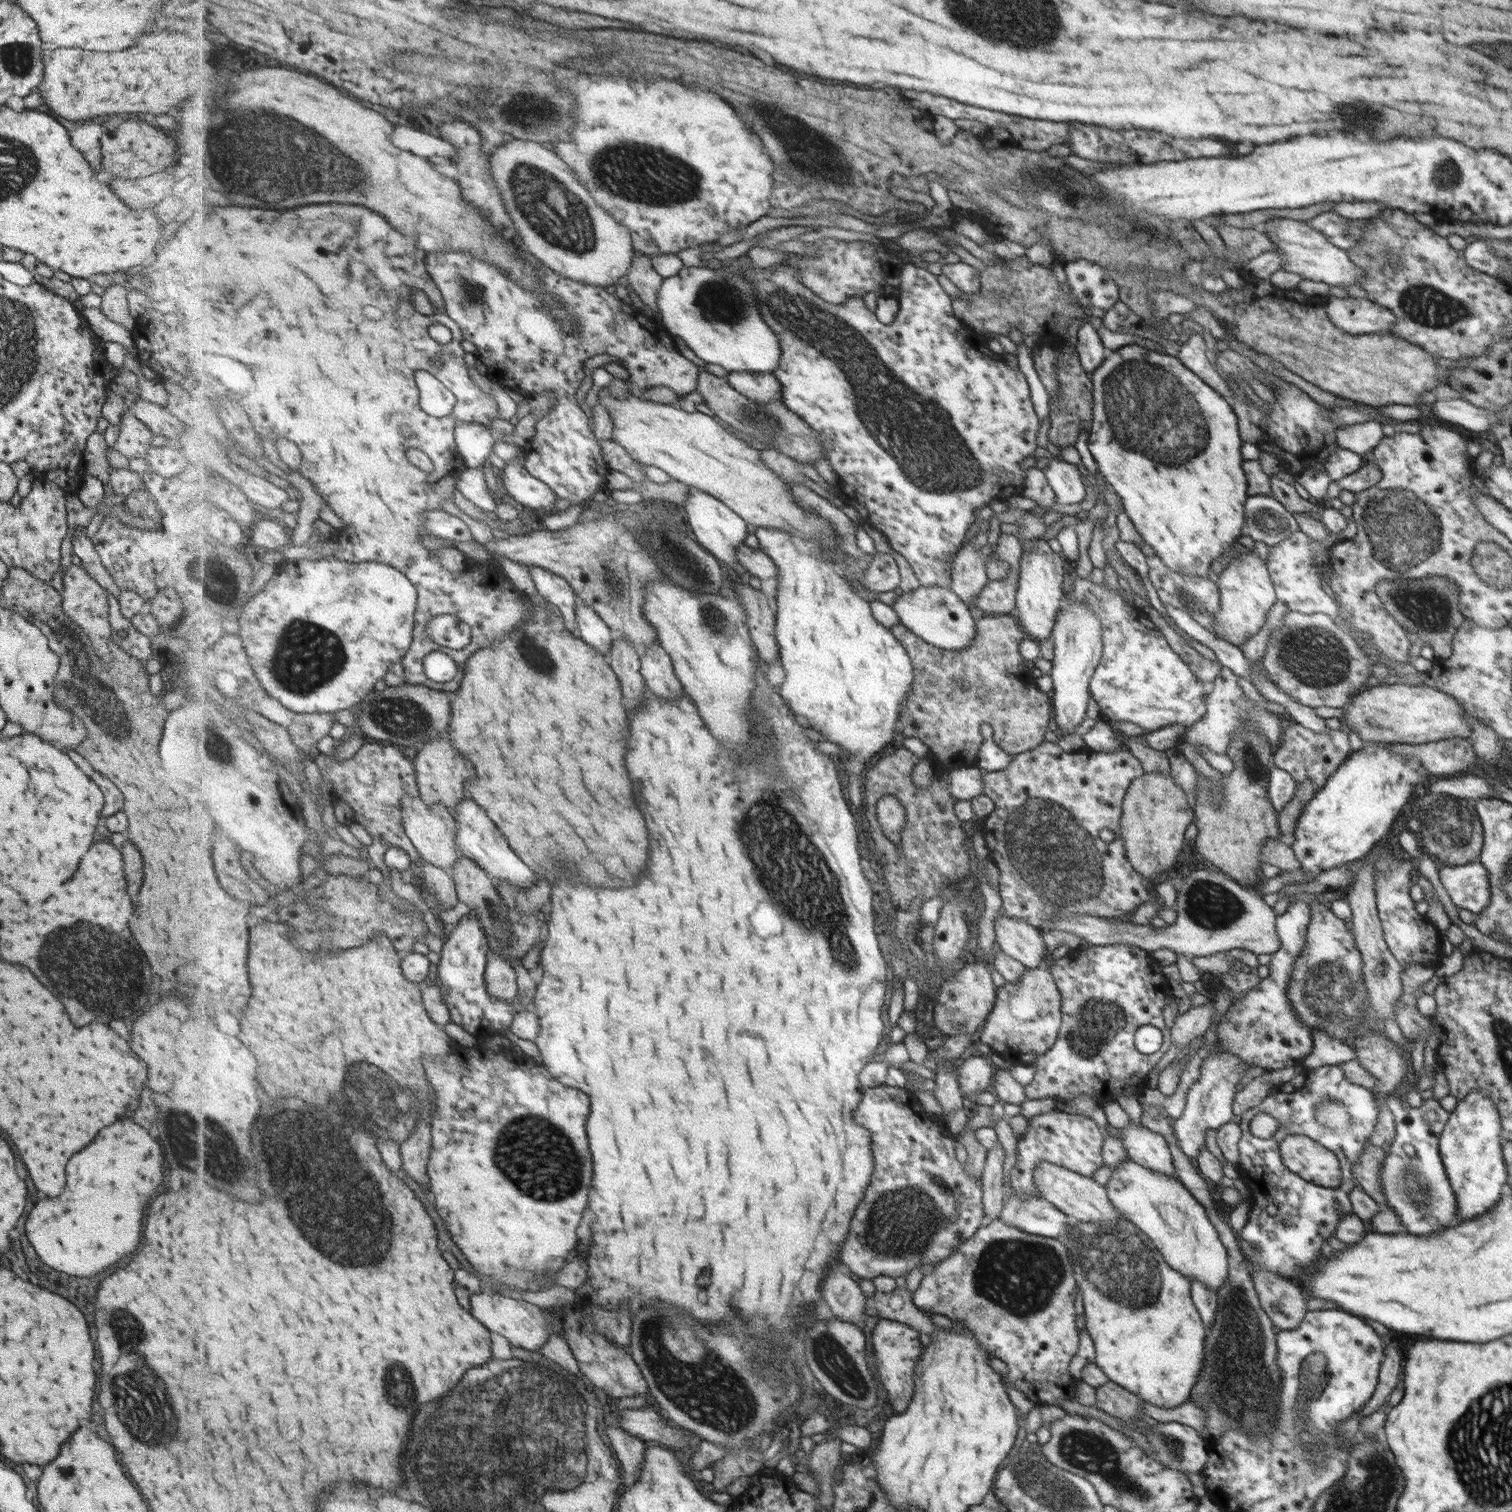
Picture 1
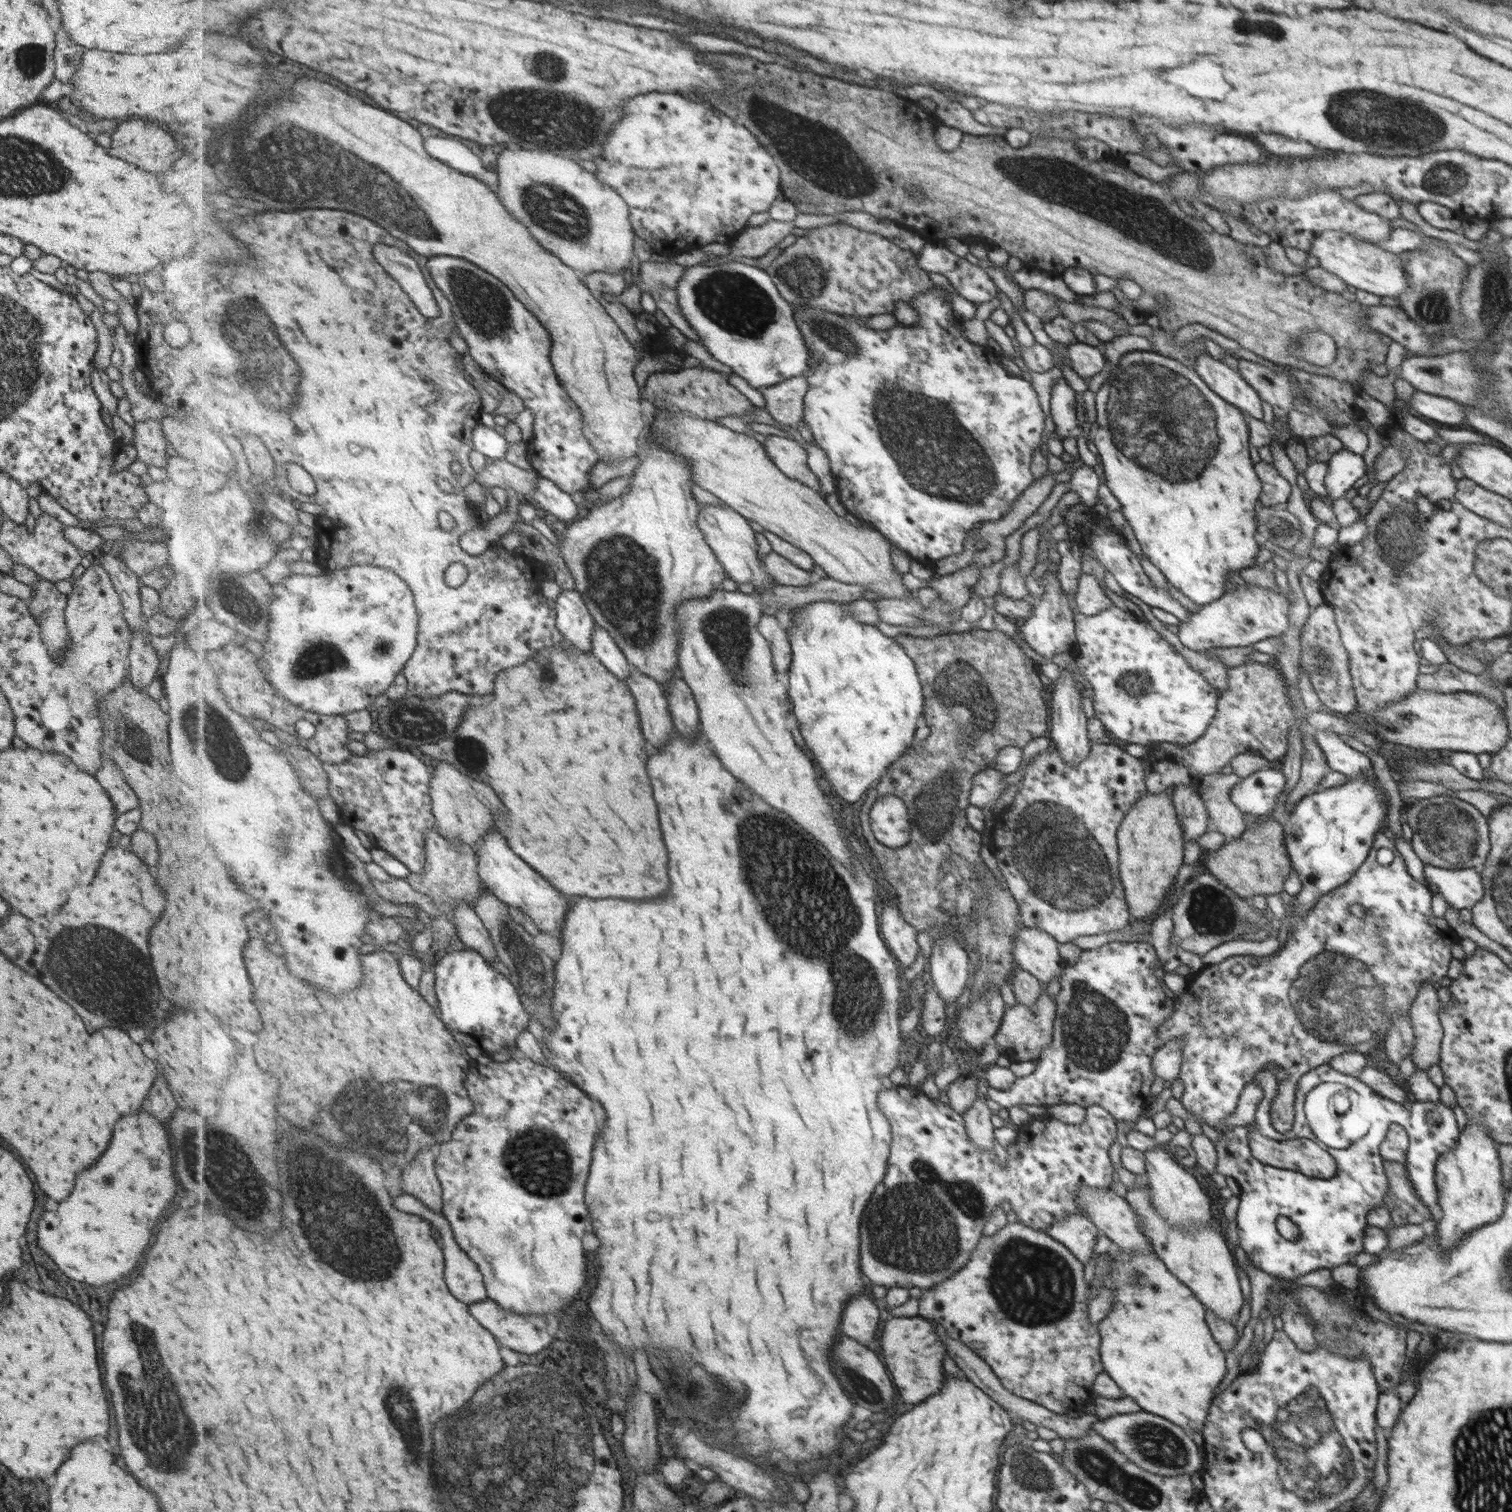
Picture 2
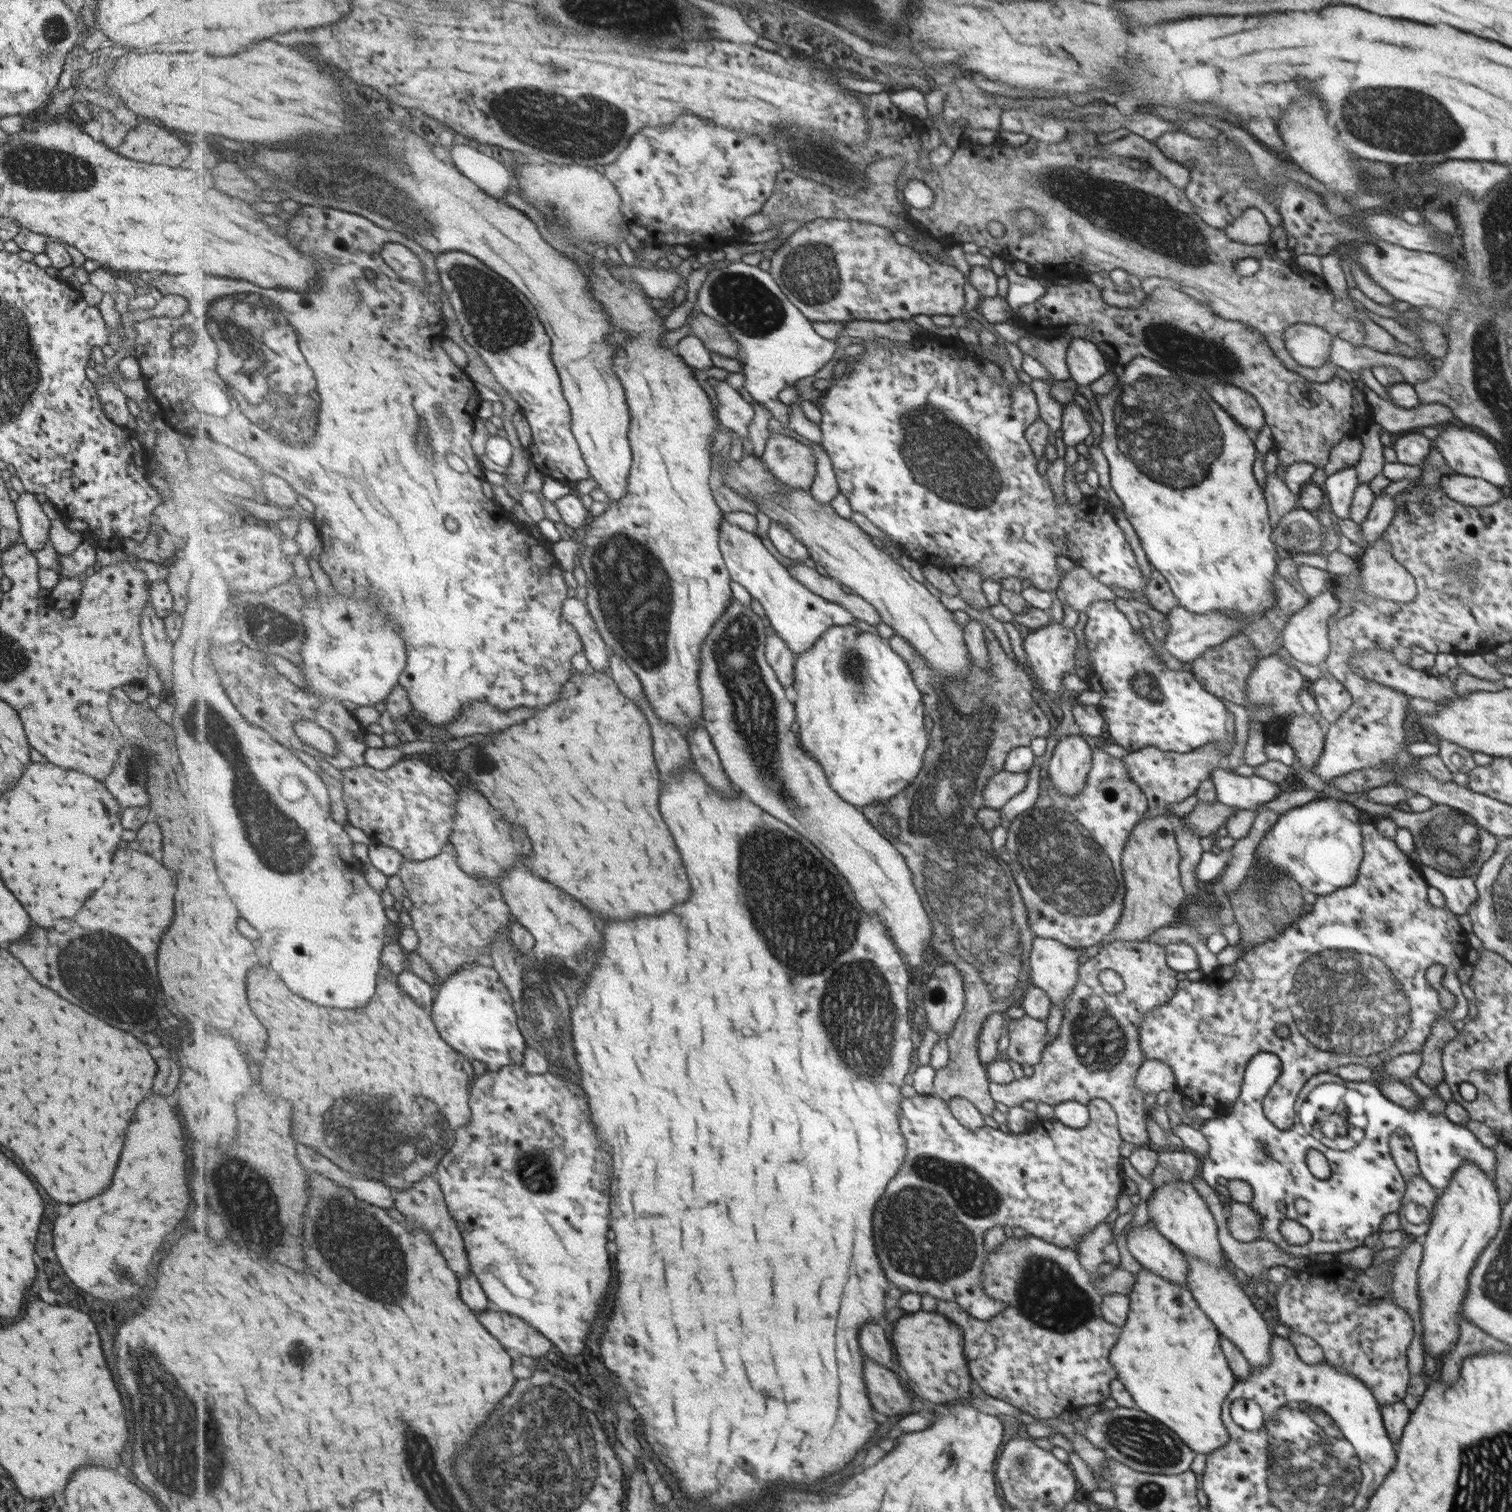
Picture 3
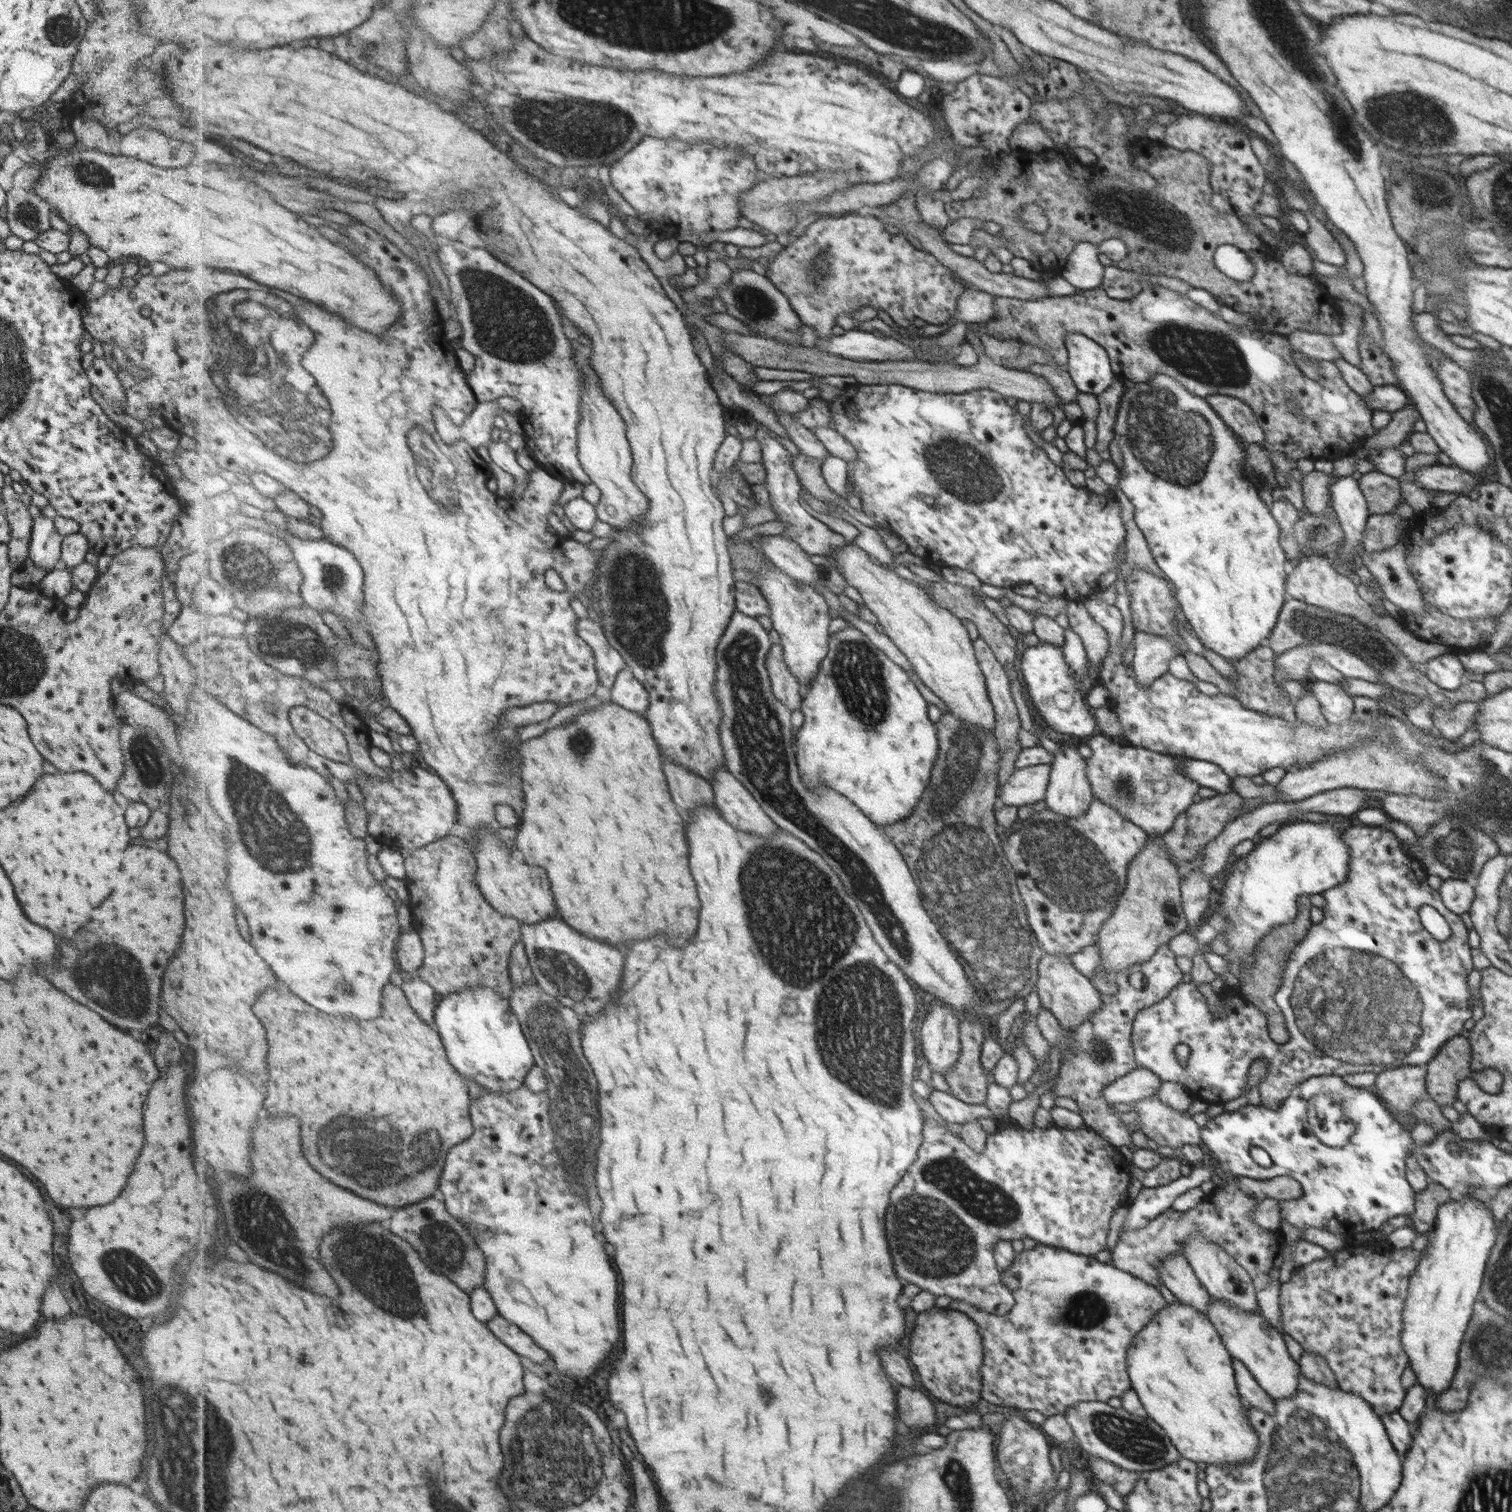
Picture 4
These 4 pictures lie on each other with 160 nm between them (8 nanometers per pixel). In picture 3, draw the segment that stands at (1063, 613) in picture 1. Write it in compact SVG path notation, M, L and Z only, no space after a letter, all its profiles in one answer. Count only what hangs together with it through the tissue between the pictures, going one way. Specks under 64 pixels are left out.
M1069 734L1057 740L1045 765L1049 780L1058 793L1068 797L1079 792L1090 769L1091 759L1092 748L1081 735Z

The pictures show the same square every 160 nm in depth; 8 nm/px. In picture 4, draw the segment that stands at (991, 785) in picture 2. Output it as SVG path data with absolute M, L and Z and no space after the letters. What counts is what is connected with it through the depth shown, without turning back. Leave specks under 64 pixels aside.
M1046 764L1015 769L1001 785L998 795L1000 805L1033 805L1043 799L1049 771L1050 765Z

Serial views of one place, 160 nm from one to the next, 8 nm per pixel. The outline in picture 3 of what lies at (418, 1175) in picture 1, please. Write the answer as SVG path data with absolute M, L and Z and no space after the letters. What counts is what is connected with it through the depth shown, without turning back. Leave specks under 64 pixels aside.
M424 1176L421 1177L421 1180L415 1181L411 1188L401 1189L396 1193L396 1207L406 1218L405 1226L411 1228L412 1231L429 1231L432 1234L441 1252L446 1256L449 1268L452 1268L459 1278L474 1274L460 1225L448 1209L442 1186L437 1177Z

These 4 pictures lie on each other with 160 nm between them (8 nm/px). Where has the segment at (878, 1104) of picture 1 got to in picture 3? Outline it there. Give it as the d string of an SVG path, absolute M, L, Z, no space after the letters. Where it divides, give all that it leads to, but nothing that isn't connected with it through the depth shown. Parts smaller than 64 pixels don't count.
M917 1095L905 1097L901 1101L901 1132L905 1132L905 1164L901 1165L901 1172L896 1172L897 1176L893 1177L893 1184L889 1188L885 1187L885 1196L881 1197L881 1204L876 1204L877 1212L873 1215L873 1236L877 1236L877 1244L881 1240L881 1248L877 1248L877 1260L881 1260L881 1268L885 1268L885 1278L903 1292L912 1292L919 1295L930 1294L935 1299L954 1300L961 1304L965 1311L979 1320L988 1320L990 1316L1001 1312L1005 1308L1005 1303L994 1298L989 1298L980 1287L980 1274L983 1272L983 1264L987 1260L987 1250L983 1247L984 1235L989 1228L997 1226L1020 1227L1028 1235L1035 1238L1048 1241L1049 1244L1058 1245L1061 1248L1074 1250L1081 1235L1094 1229L1096 1224L1103 1222L1103 1218L1111 1212L1115 1206L1115 1196L1121 1188L1119 1182L1119 1136L1115 1128L1114 1109L1108 1103L1101 1099L1091 1099L1086 1103L1089 1113L1088 1123L1083 1128L1069 1128L1054 1119L1043 1120L1042 1124L1035 1126L1031 1132L1019 1133L1019 1135L1008 1134L993 1129L987 1125L976 1129L965 1128L960 1121L952 1115L949 1104L943 1099L934 1095Z

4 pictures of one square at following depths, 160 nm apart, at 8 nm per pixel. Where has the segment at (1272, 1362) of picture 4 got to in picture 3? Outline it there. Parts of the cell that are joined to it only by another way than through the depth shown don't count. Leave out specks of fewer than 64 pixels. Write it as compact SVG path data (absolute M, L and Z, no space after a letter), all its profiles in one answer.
M1183 1254L1188 1269L1186 1272L1186 1288L1192 1293L1196 1303L1204 1311L1212 1323L1220 1329L1221 1336L1227 1338L1245 1358L1251 1369L1256 1371L1267 1368L1269 1364L1269 1346L1273 1342L1274 1334L1269 1334L1267 1325L1259 1312L1251 1306L1249 1298L1239 1288L1237 1280L1229 1274L1227 1269L1210 1265L1207 1261L1197 1257L1187 1257Z

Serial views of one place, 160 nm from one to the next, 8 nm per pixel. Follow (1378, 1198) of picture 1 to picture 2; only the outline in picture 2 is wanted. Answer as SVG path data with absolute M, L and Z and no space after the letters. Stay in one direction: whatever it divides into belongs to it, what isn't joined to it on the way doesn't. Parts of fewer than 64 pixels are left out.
M1383 1160L1384 1175L1388 1177L1388 1189L1384 1192L1384 1207L1394 1216L1399 1210L1393 1208L1407 1206L1409 1216L1394 1216L1394 1220L1401 1220L1399 1225L1419 1225L1423 1216L1430 1214L1428 1208L1414 1195L1410 1178L1406 1174L1404 1165L1392 1160Z

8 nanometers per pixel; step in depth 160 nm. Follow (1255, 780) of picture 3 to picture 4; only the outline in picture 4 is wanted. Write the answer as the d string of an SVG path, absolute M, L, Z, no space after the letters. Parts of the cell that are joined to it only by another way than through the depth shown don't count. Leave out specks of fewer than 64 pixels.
M1174 756L1180 760L1182 771L1193 779L1198 786L1205 786L1215 790L1218 794L1225 794L1232 790L1230 778L1219 768L1210 762Z

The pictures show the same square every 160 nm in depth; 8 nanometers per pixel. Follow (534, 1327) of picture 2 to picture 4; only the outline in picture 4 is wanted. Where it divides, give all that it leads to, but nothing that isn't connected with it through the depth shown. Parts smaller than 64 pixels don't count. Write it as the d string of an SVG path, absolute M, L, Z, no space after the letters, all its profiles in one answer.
M498 1314L487 1325L493 1333L500 1337L501 1341L509 1345L509 1348L512 1348L518 1355L525 1356L537 1363L543 1363L550 1358L549 1352L541 1348L541 1345L538 1345L537 1341L529 1336L529 1333L524 1332L524 1329L519 1328L504 1316Z

